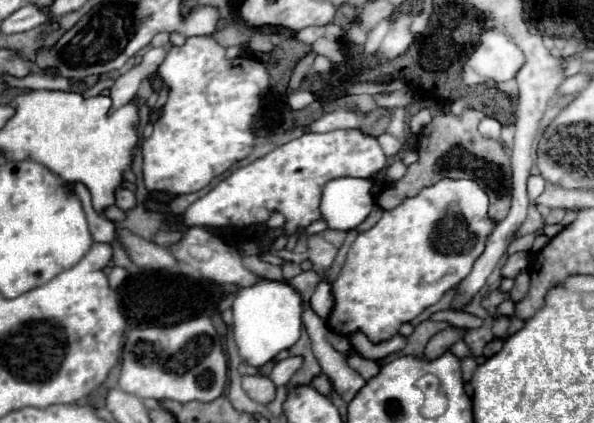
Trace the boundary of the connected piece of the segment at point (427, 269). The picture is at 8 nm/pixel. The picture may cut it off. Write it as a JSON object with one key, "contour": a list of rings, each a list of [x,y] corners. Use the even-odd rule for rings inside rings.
{"contour":[[[445,178],[423,188],[415,198],[407,198],[395,210],[383,212],[373,228],[357,236],[337,282],[333,282],[335,306],[327,318],[331,332],[339,336],[363,332],[373,344],[379,344],[391,340],[399,332],[399,324],[411,322],[425,308],[437,304],[447,290],[455,288],[471,272],[473,262],[483,254],[485,240],[495,228],[495,222],[487,216],[487,208],[489,198],[477,182]]]}

